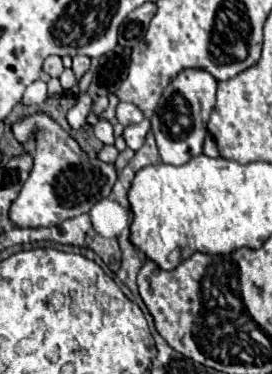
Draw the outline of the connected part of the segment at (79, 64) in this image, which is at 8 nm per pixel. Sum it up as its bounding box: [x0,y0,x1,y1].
[72,55,92,79]

